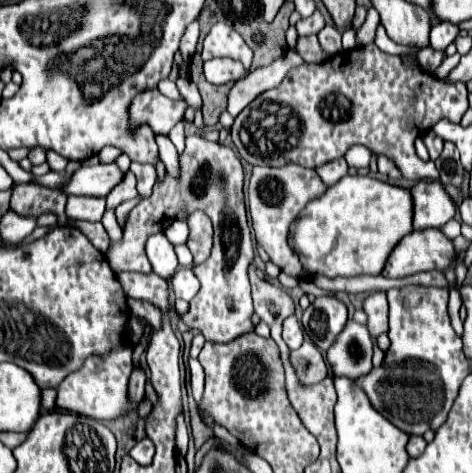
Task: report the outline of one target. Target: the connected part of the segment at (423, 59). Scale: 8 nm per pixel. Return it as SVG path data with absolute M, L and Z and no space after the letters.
M424 48L418 54L418 62L420 62L422 70L426 70L430 74L442 64L444 58L446 58L446 52L440 52L440 50L434 50L434 48Z

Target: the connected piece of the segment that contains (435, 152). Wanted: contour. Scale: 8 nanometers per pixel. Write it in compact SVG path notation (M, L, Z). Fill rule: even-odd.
M428 130L428 134L424 134L424 144L428 152L430 152L430 160L436 160L442 152L442 146L444 146L444 140L440 136L434 134L434 130Z

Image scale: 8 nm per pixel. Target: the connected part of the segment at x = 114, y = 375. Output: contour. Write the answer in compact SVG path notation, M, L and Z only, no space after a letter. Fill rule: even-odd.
M120 346L120 350L112 350L108 358L104 358L102 364L96 368L84 366L84 370L72 372L64 382L56 388L56 406L70 410L74 414L84 414L96 420L112 420L120 418L122 414L130 414L136 410L132 402L128 402L128 378L132 372L132 350L130 346Z

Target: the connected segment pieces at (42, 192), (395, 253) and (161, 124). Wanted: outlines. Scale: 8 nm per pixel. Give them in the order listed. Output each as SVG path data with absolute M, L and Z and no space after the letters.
M14 184L10 210L20 216L40 216L44 212L52 212L58 216L58 224L68 224L68 216L64 212L66 196L60 190L44 188L38 184Z
M414 230L404 236L388 256L382 276L404 278L424 270L444 270L456 256L452 242L438 230Z
M158 88L138 92L130 106L128 106L128 118L130 126L150 126L154 134L168 134L170 128L184 118L186 102L174 102L160 94Z

